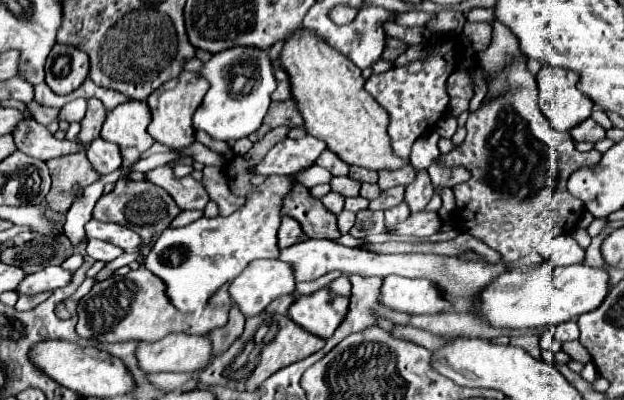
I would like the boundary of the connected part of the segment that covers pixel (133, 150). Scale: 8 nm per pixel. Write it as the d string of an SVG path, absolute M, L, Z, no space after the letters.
M127 101L107 113L101 137L109 143L119 145L123 155L121 169L133 167L139 161L141 153L151 147L153 139L147 133L149 121L151 111L145 101Z

